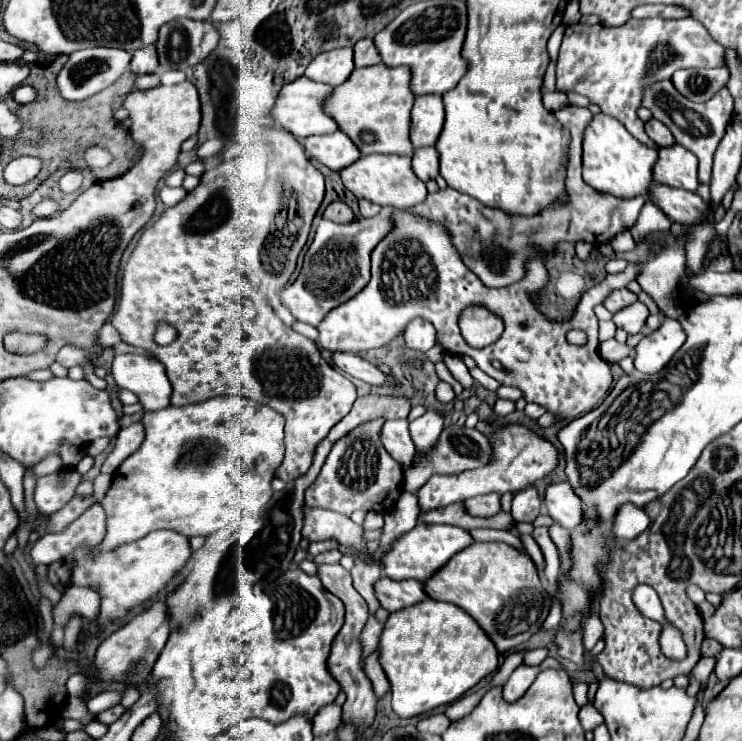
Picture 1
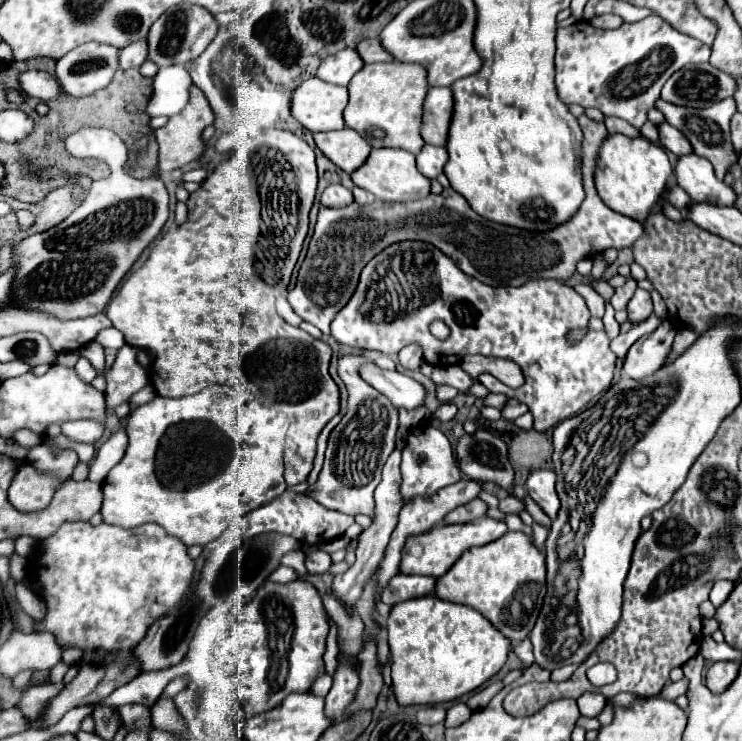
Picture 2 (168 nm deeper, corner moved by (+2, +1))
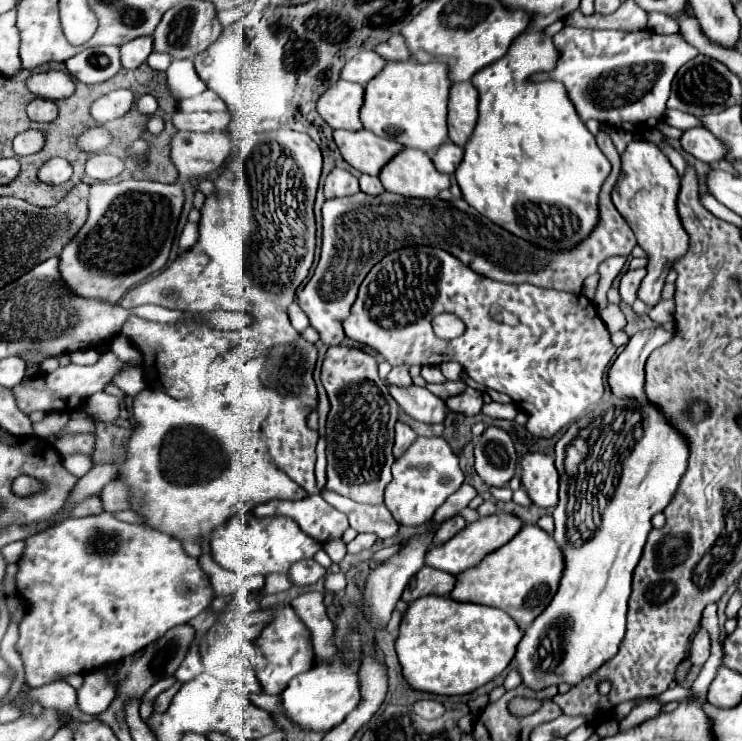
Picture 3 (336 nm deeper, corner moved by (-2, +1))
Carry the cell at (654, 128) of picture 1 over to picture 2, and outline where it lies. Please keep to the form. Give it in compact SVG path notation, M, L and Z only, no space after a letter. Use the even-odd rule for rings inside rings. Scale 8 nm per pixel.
M668 122L660 124L658 128L660 128L660 142L664 144L664 148L674 152L676 156L686 156L686 154L694 152L692 144L688 142L688 138L682 132L678 132L678 128L672 128Z

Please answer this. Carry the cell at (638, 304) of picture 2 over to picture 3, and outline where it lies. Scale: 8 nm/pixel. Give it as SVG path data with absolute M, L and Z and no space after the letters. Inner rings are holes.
M632 140L620 158L622 172L612 190L612 202L634 230L638 246L642 246L648 254L648 274L640 284L638 300L642 300L648 308L654 308L660 302L660 292L664 286L664 278L670 272L672 260L680 258L688 248L688 234L684 232L676 212L680 178L658 144L648 140Z

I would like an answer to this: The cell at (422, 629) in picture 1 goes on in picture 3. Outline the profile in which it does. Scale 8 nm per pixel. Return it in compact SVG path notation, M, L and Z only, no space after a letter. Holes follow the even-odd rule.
M424 596L408 604L396 638L402 676L412 690L438 696L470 694L502 674L516 654L522 630L502 610L456 602L450 596Z

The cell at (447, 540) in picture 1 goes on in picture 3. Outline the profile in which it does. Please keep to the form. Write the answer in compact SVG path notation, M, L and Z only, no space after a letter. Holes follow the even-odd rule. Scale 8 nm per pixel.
M500 512L500 514L492 514L492 516L486 516L486 518L480 518L478 522L468 524L464 530L460 530L456 536L452 536L452 540L448 540L448 542L444 542L440 546L432 546L426 552L426 566L444 570L448 574L464 572L466 568L476 566L486 554L494 552L496 548L500 548L508 540L512 540L518 534L520 528L522 528L522 520L518 516L514 516L514 514Z

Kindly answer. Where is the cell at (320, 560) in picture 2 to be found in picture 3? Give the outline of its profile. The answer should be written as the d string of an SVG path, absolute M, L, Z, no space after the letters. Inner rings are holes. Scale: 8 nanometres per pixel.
M300 560L300 562L292 564L292 568L288 570L288 576L290 576L292 584L308 586L308 584L314 584L316 580L320 580L322 576L326 576L326 568L322 568L316 560Z

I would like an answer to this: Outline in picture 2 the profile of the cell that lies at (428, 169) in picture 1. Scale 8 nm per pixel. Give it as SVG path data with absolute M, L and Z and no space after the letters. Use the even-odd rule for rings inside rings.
M426 144L422 148L422 152L416 156L416 162L418 162L418 170L424 172L426 178L434 180L438 174L442 174L442 170L448 162L448 152L442 146Z

